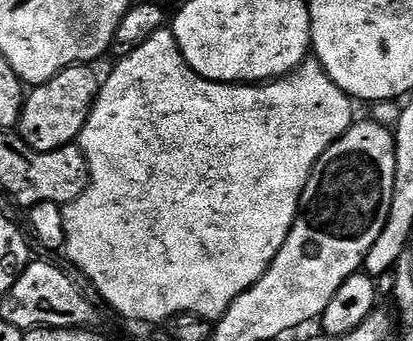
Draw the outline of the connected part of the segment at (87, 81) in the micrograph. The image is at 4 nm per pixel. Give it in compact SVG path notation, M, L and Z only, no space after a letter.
M88 64L67 66L46 84L27 91L18 133L29 148L38 152L54 152L63 146L73 145L79 139L102 85L92 69Z

